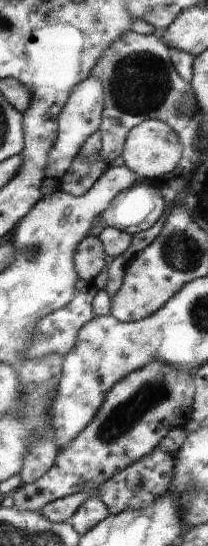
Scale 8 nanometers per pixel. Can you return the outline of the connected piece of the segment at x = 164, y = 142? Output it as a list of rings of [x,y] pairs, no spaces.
[[[148,119],[130,131],[121,157],[124,160],[123,164],[137,174],[139,179],[159,180],[179,164],[182,150],[183,146],[179,142],[178,134],[169,125],[161,120]]]

